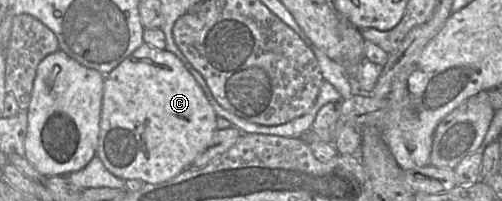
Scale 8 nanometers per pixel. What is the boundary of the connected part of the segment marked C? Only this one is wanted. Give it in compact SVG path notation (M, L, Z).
M146 43L124 59L115 69L104 76L104 94L101 110L99 143L96 156L100 158L105 168L117 178L126 180L141 180L146 184L158 184L169 181L185 169L191 167L194 160L208 145L217 129L217 114L208 101L203 89L182 61L167 49L156 49Z

